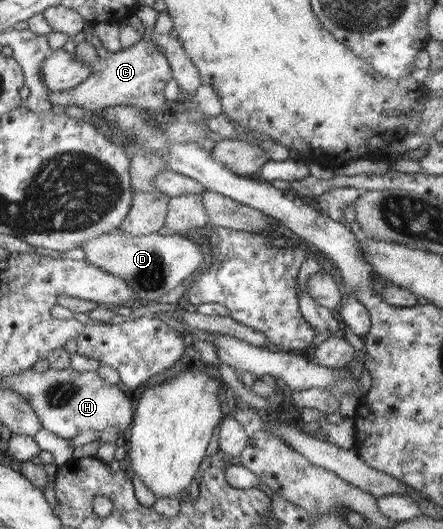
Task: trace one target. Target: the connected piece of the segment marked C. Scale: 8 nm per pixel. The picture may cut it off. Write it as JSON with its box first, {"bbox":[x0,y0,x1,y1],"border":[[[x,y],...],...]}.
{"bbox":[47,36,173,115],"border":[[[143,36],[136,45],[116,52],[108,51],[102,43],[94,46],[98,54],[96,69],[79,85],[66,91],[51,91],[47,98],[52,105],[78,105],[88,115],[103,108],[132,106],[153,115],[169,111],[165,98],[166,84],[173,78],[167,57],[154,48]]]}

